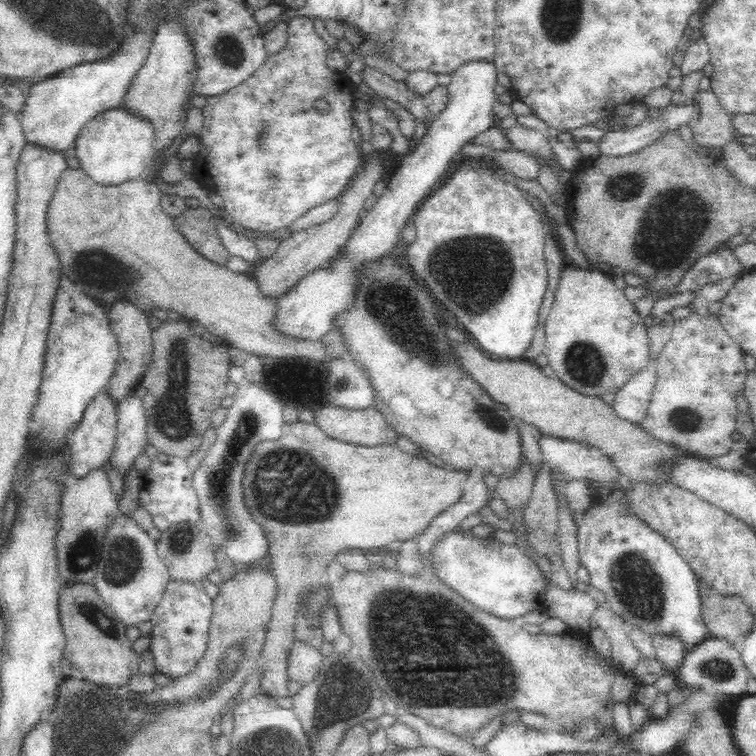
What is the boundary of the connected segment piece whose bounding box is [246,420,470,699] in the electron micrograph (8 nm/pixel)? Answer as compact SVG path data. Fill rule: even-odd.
M300 420L293 424L286 424L282 430L282 436L279 436L274 442L264 440L266 446L258 446L258 450L254 452L254 458L250 460L250 466L246 466L246 498L250 498L250 506L254 506L254 521L258 521L260 525L266 524L270 526L270 530L266 530L266 537L270 540L269 550L266 552L272 558L272 565L274 566L273 575L277 584L275 601L271 608L271 619L267 624L267 633L265 636L265 643L260 656L260 671L262 671L262 678L260 678L259 693L266 693L272 695L275 699L282 698L282 696L291 696L291 689L288 685L289 674L287 673L287 654L289 653L291 644L294 642L295 630L295 614L299 607L301 598L310 591L321 587L322 585L329 586L326 569L329 563L336 561L338 552L346 549L360 549L362 552L372 550L374 548L382 548L387 551L387 545L391 543L396 545L398 542L404 540L411 540L417 538L432 522L438 514L442 514L446 508L456 504L463 495L463 484L466 478L470 476L470 471L452 470L449 467L438 467L422 456L410 455L402 450L398 443L380 443L376 446L366 446L360 444L342 444L334 438L328 438L326 434L322 434L322 430L318 430L316 424L307 424Z

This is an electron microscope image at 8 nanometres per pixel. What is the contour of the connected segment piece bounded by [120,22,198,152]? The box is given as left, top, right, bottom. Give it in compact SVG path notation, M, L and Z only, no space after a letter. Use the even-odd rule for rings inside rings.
M169 22L156 26L151 47L142 68L132 80L122 99L121 106L130 114L139 114L153 126L153 148L162 152L172 146L174 138L183 132L186 113L191 104L193 86L197 77L193 46L187 44L181 30Z

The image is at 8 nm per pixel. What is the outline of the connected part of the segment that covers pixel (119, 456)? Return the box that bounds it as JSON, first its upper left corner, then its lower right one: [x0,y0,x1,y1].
[109,392,149,476]

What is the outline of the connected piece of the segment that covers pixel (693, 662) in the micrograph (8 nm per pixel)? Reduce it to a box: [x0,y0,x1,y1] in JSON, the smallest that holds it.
[678,637,751,696]

